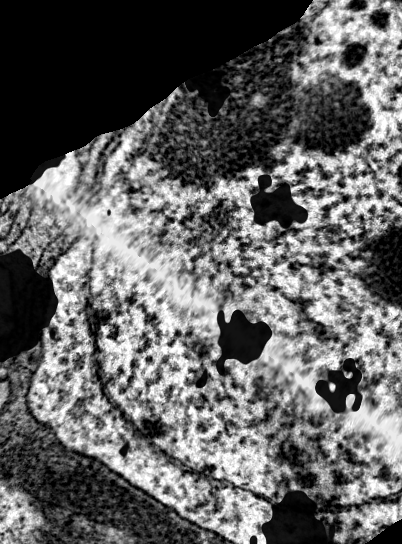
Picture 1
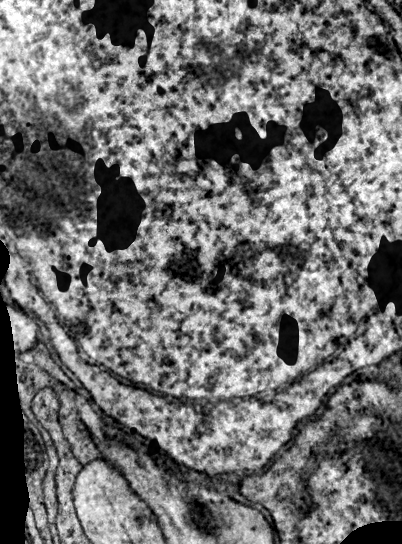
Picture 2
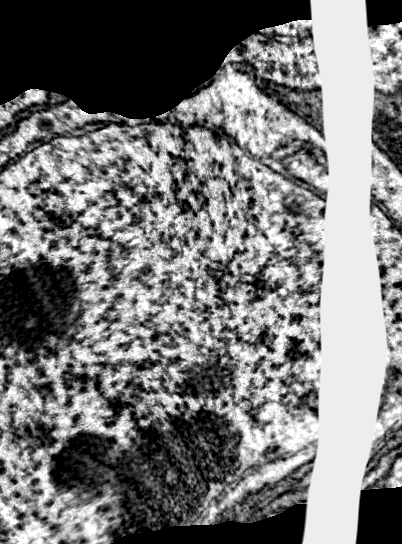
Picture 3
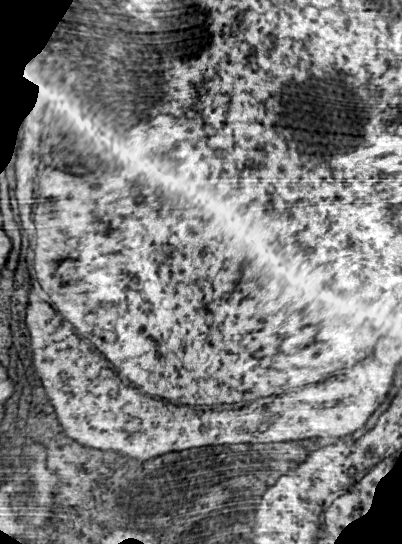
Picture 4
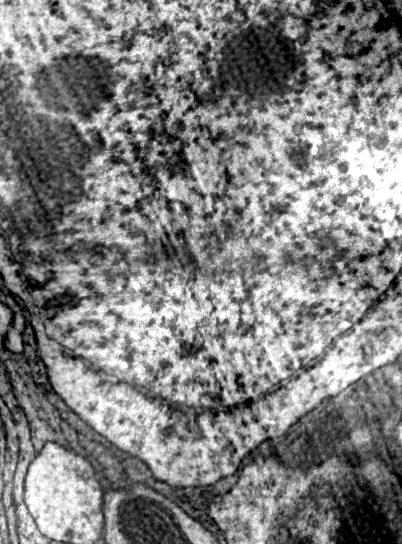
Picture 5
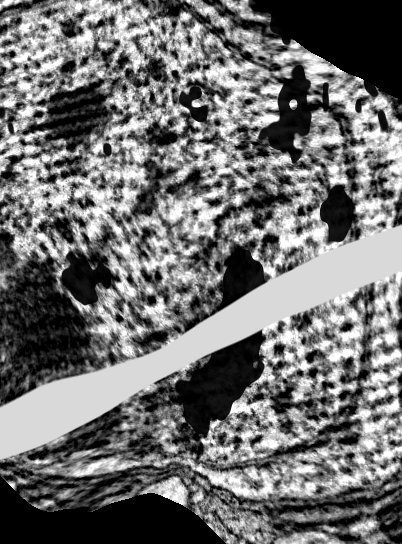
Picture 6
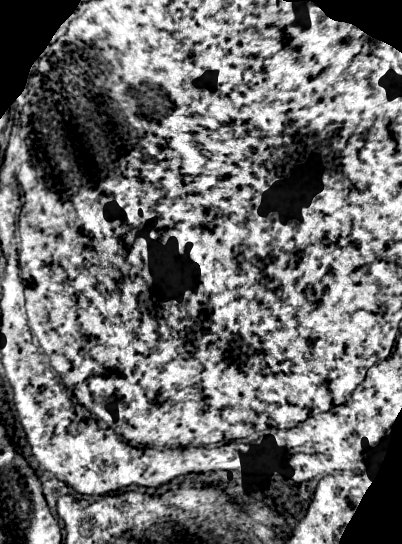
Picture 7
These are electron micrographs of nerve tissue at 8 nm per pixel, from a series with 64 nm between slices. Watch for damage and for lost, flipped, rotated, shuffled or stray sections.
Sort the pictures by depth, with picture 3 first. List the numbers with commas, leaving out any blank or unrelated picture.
3, 4, 1, 5, 6, 7, 2

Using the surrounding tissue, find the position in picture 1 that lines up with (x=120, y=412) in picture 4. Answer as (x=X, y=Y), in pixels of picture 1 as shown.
(x=76, y=397)

